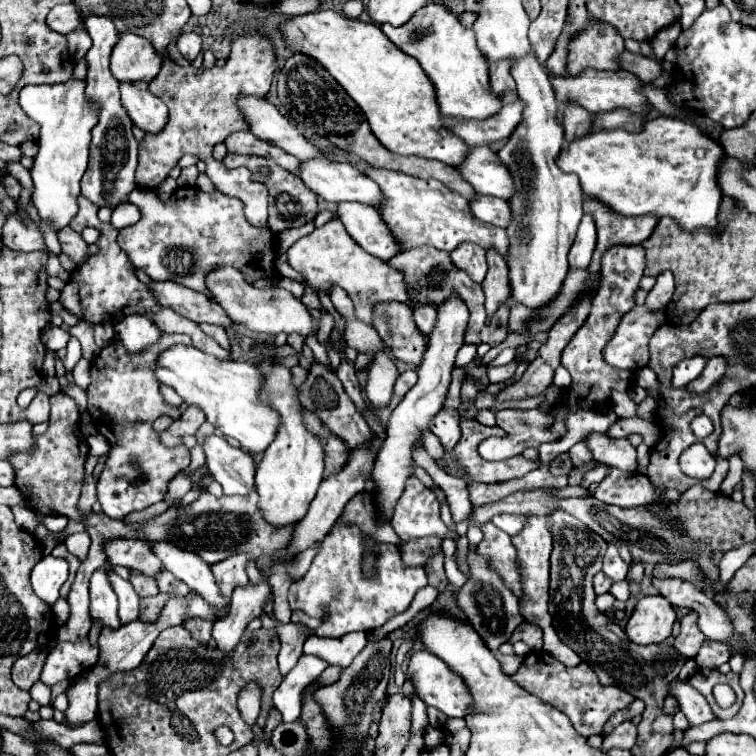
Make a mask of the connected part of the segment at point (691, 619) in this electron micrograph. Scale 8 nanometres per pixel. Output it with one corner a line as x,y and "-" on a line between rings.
692,610
688,616
684,616
682,620
680,620
680,624
682,624
682,630
680,630
680,634
674,638
674,648
680,652
680,654
684,654
684,656
690,656
690,658
694,658
696,654
698,654
698,650
702,648
702,644
704,644
704,634
700,632
700,628
696,626
696,622
698,622
698,614

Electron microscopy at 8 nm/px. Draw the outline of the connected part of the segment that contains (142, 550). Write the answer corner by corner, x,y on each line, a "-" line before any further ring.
112,538
104,542
104,554
112,566
128,566
132,570
140,570
148,576
156,576
160,572
160,560
144,546
140,540

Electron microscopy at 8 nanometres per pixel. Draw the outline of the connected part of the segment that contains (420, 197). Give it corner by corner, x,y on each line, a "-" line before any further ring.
368,166
366,176
372,178
384,194
384,200
380,202
378,212
382,220
386,222
386,226
390,228
402,252
420,248
420,246
434,246
438,250
452,252
460,242
476,242
482,248
494,246
500,254
504,254
504,250
508,248
508,236
504,234
504,228
480,222
468,210
468,200
456,194
454,190
446,188
442,182
420,180
404,172
384,170
376,166

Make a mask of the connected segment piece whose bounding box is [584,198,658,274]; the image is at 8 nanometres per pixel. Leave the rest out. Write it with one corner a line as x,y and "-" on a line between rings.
584,198
584,214
590,214
594,218
598,230
598,244
588,266
590,274
596,274
600,270
600,260
608,248
644,242
644,238
652,234
652,226
656,226
658,222
652,216
616,218
616,214
608,214
608,210
600,206
600,202
588,202
588,198

